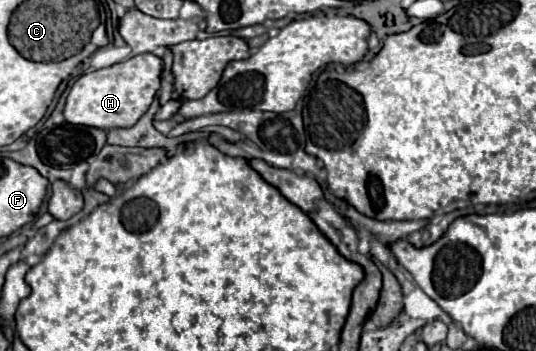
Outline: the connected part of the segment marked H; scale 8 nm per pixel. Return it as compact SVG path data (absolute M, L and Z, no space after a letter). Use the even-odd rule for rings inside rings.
M152 53L136 55L112 67L84 73L68 93L64 105L64 119L72 125L98 127L104 131L116 127L132 127L152 105L154 95L160 89L160 73L162 59Z

